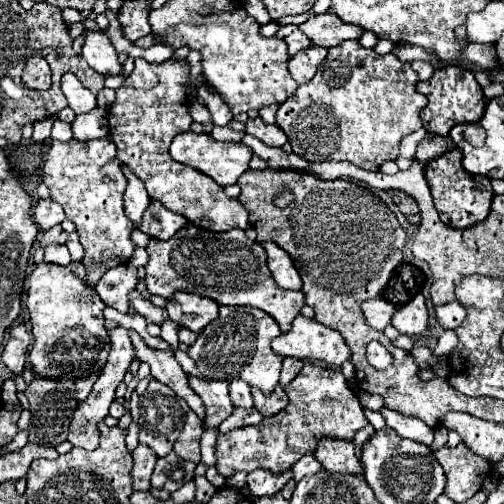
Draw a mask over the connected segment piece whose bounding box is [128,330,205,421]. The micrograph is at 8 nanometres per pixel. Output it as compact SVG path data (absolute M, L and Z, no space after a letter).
M133 330L128 331L131 341L133 341L133 347L137 351L137 355L141 357L141 361L149 363L151 365L151 375L169 385L177 397L185 399L187 405L201 417L201 421L205 419L205 407L201 405L201 399L193 393L193 389L189 387L189 381L187 381L187 373L181 369L181 365L175 361L173 353L169 351L155 351L155 349L149 349L143 339L137 335L137 332Z

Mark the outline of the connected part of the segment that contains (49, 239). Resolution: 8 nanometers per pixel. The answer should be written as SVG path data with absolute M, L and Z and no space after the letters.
M55 225L51 227L49 231L45 231L39 239L41 247L47 247L47 245L53 245L53 243L65 243L67 241L67 233L61 229L61 225Z

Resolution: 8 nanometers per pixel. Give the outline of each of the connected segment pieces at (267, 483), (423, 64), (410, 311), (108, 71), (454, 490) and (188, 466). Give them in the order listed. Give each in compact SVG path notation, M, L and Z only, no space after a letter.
M255 469L247 477L247 487L257 497L271 497L279 489L283 489L291 477L293 469L287 469L285 473L269 473L267 469Z
M413 61L411 67L417 71L417 75L419 75L421 81L427 81L433 75L433 71L435 71L435 67L429 61Z
M417 293L411 301L397 307L397 313L393 313L391 325L405 335L419 335L427 329L427 307L425 297Z
M87 31L87 39L85 39L81 55L91 69L95 69L97 73L105 77L123 73L123 65L117 61L117 51L113 43L101 31Z
M459 443L449 449L447 445L433 453L445 471L445 495L455 503L471 499L485 479L491 475L491 461L475 455L467 445Z
M169 453L167 457L157 459L153 477L151 477L151 487L163 487L169 493L177 491L185 483L189 483L195 475L195 463L185 461L177 457L177 453Z

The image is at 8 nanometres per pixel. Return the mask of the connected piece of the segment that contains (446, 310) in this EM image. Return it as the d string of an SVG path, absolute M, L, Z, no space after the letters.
M449 303L449 305L441 305L435 307L435 317L437 323L445 329L455 329L461 325L461 321L465 319L465 309L459 303Z

